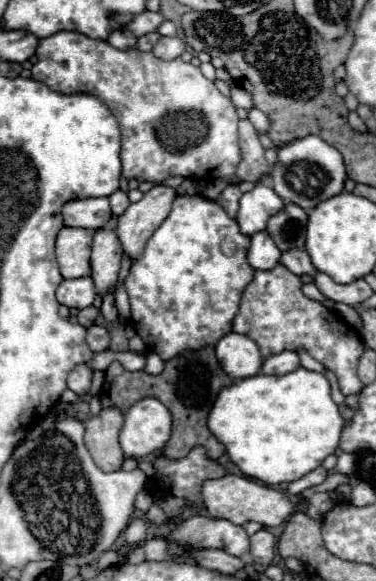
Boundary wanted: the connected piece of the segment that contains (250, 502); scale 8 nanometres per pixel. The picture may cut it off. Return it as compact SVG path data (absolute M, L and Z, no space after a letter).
M225 475L221 479L205 481L201 487L201 497L203 497L205 507L211 517L227 519L235 525L243 525L247 521L257 521L265 527L277 527L283 521L287 521L293 513L299 511L299 505L291 503L291 499L283 491L271 489L269 485L257 483L253 479L239 477L239 475Z

